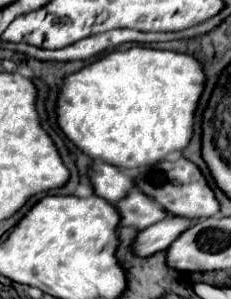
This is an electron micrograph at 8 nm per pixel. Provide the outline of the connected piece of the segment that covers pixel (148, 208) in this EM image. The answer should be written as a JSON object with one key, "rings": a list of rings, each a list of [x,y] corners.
{"rings":[[[133,188],[131,196],[119,202],[119,212],[121,212],[121,226],[135,226],[139,230],[149,228],[167,218],[167,212],[139,188]]]}

